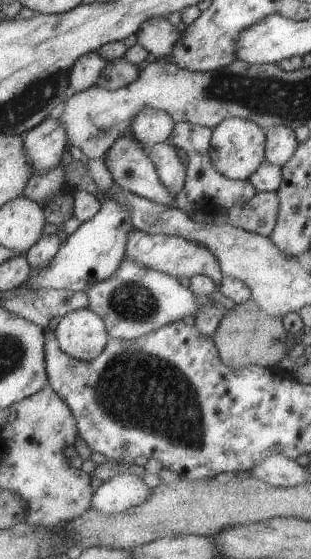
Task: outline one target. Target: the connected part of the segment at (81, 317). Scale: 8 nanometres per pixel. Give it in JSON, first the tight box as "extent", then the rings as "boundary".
{"extent":[54,308,108,361],"boundary":[[[81,308],[61,316],[54,330],[59,349],[79,361],[91,361],[101,353],[108,333],[101,318]]]}

